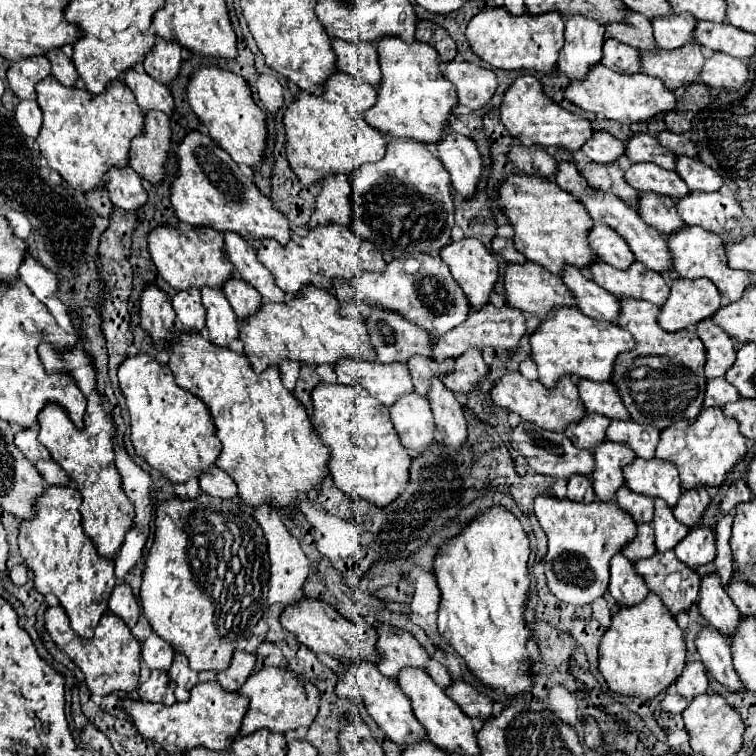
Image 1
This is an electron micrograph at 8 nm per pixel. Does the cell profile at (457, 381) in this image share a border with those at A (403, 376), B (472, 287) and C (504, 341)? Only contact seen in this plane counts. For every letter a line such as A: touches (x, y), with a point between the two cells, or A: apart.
A: apart
B: apart
C: touches (467, 351)

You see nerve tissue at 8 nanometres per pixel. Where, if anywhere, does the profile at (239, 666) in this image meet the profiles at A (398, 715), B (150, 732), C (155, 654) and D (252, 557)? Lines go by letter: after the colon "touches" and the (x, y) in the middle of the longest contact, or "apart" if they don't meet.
A: apart
B: touches (224, 688)
C: apart
D: touches (230, 661)

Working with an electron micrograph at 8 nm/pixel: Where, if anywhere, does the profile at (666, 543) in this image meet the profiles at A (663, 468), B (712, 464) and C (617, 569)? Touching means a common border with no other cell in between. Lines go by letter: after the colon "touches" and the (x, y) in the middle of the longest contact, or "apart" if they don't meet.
A: touches (664, 503)
B: apart
C: apart

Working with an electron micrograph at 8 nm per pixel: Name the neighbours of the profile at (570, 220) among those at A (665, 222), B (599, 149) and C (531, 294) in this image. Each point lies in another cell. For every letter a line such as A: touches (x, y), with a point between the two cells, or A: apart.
A: apart
B: apart
C: touches (543, 267)

